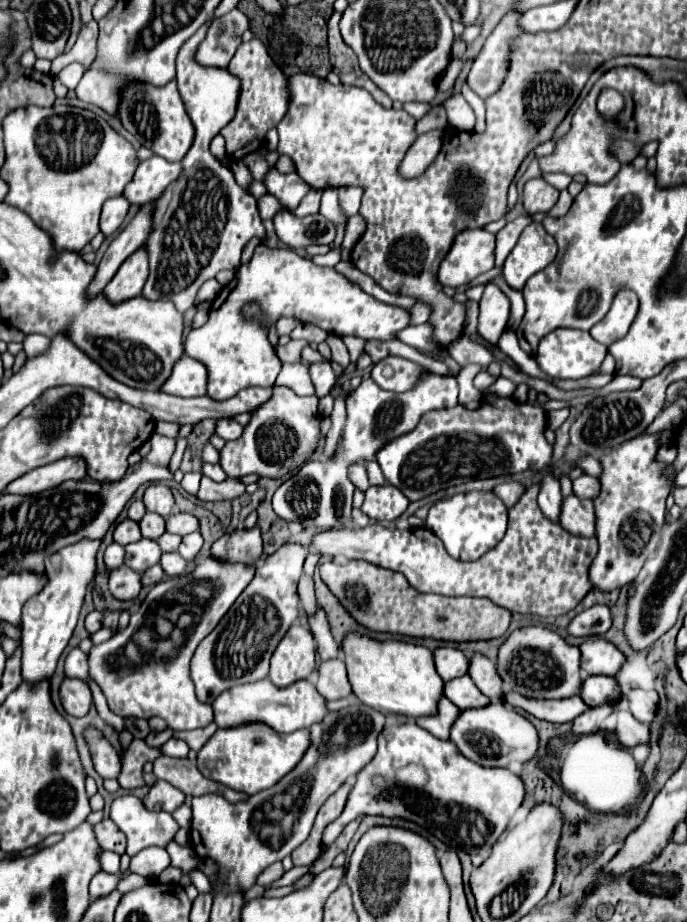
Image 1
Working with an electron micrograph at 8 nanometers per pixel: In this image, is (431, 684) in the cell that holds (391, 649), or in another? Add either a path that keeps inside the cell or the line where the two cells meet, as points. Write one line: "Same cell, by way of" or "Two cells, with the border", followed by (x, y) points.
Same cell, by way of (429, 685)

